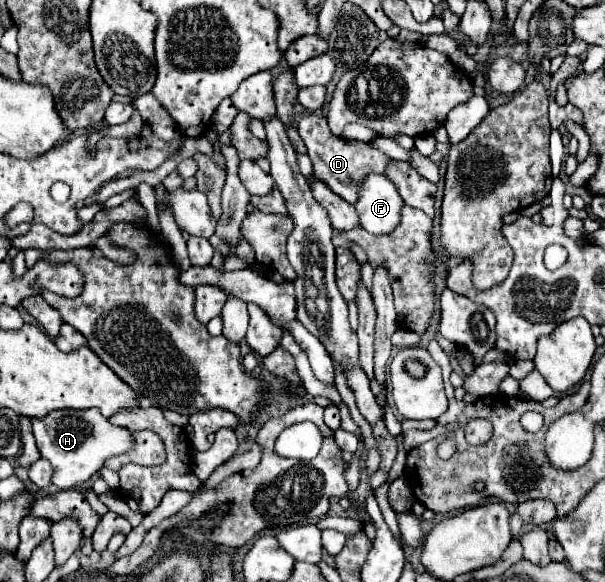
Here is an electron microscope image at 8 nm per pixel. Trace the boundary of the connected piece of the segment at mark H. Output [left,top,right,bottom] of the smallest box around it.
[33,409,135,491]

